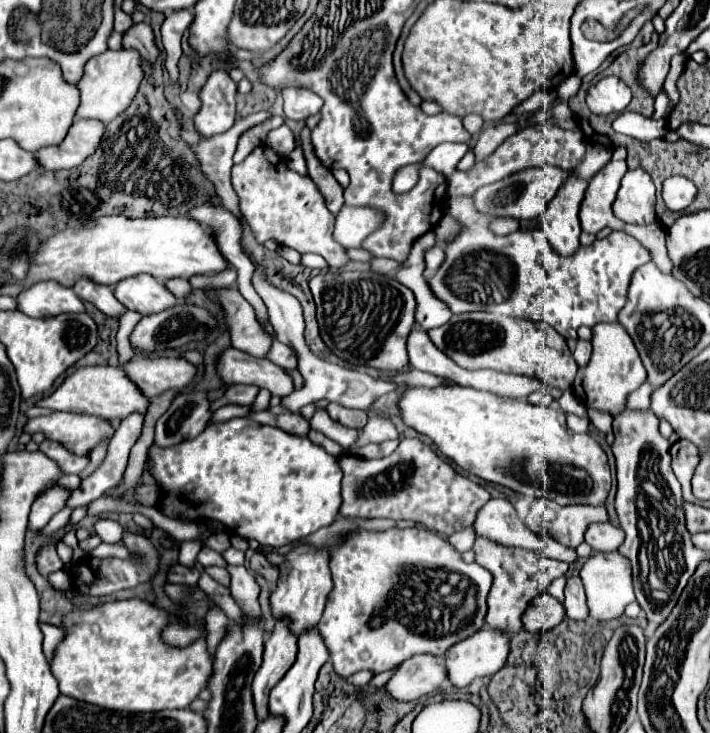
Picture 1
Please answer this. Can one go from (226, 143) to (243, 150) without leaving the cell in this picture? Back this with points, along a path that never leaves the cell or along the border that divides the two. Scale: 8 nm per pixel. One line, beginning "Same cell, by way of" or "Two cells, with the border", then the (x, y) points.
Two cells, with the border (234, 164), (233, 157), (239, 144), (240, 136), (246, 130), (269, 120), (271, 115)

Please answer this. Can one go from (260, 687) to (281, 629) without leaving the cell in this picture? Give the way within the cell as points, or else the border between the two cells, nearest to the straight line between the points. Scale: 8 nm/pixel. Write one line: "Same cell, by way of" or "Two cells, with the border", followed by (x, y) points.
Same cell, by way of (264, 677), (275, 662)

